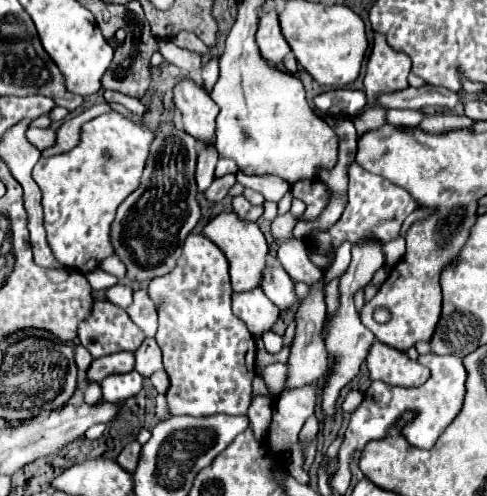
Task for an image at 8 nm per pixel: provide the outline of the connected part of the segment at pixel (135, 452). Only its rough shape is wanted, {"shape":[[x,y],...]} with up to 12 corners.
{"shape":[[129,442],[117,462],[133,474],[139,462],[141,444]]}

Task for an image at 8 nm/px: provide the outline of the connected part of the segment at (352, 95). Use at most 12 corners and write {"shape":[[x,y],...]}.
{"shape":[[327,90],[315,106],[323,114],[355,116],[365,106],[361,90]]}

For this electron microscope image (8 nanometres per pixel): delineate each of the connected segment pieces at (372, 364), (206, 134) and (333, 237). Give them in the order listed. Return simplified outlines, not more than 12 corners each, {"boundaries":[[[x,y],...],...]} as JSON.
{"boundaries":[[[381,342],[369,350],[371,380],[421,386],[429,370]],[[193,80],[175,86],[185,132],[213,144],[217,104]],[[349,164],[347,206],[307,246],[395,240],[417,208],[401,186]]]}

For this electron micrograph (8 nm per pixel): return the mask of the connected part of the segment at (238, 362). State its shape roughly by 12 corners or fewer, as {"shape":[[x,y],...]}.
{"shape":[[189,234],[147,290],[173,414],[247,414],[255,338]]}

